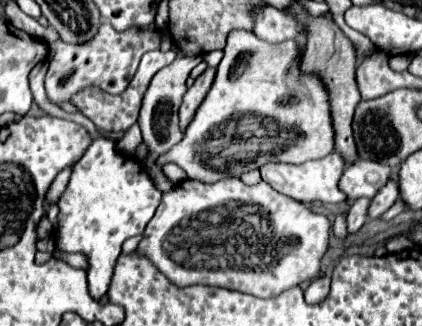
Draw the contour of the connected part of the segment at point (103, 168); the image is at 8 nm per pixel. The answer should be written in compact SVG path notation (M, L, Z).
M106 138L92 140L84 156L76 162L70 182L64 194L58 198L58 228L56 228L56 246L66 252L84 252L88 256L88 292L94 300L100 300L108 290L108 280L112 278L112 264L120 256L120 248L126 238L142 234L148 220L154 216L160 204L162 192L154 186L150 174L134 156L124 156L114 142Z

